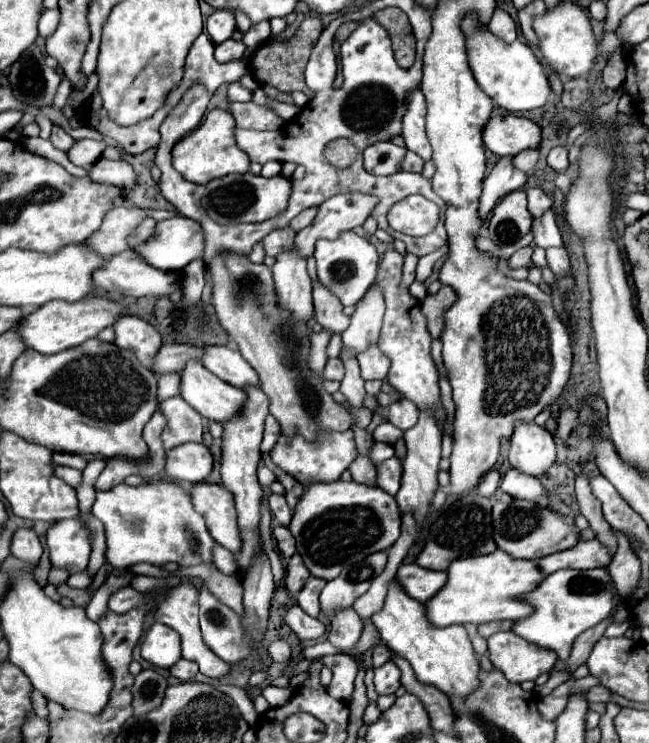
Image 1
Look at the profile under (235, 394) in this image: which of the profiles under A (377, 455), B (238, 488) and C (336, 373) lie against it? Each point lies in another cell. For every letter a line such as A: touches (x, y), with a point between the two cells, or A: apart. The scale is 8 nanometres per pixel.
A: apart
B: touches (241, 410)
C: apart

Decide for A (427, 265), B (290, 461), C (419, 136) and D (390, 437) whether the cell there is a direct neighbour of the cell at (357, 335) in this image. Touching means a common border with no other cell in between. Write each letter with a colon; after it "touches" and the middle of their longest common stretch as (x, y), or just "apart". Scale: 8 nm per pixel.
A: apart
B: apart
C: apart
D: apart

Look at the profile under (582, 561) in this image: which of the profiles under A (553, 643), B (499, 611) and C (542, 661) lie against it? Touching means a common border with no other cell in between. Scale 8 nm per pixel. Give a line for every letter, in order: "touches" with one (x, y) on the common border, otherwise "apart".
A: touches (576, 569)
B: touches (540, 569)
C: apart

